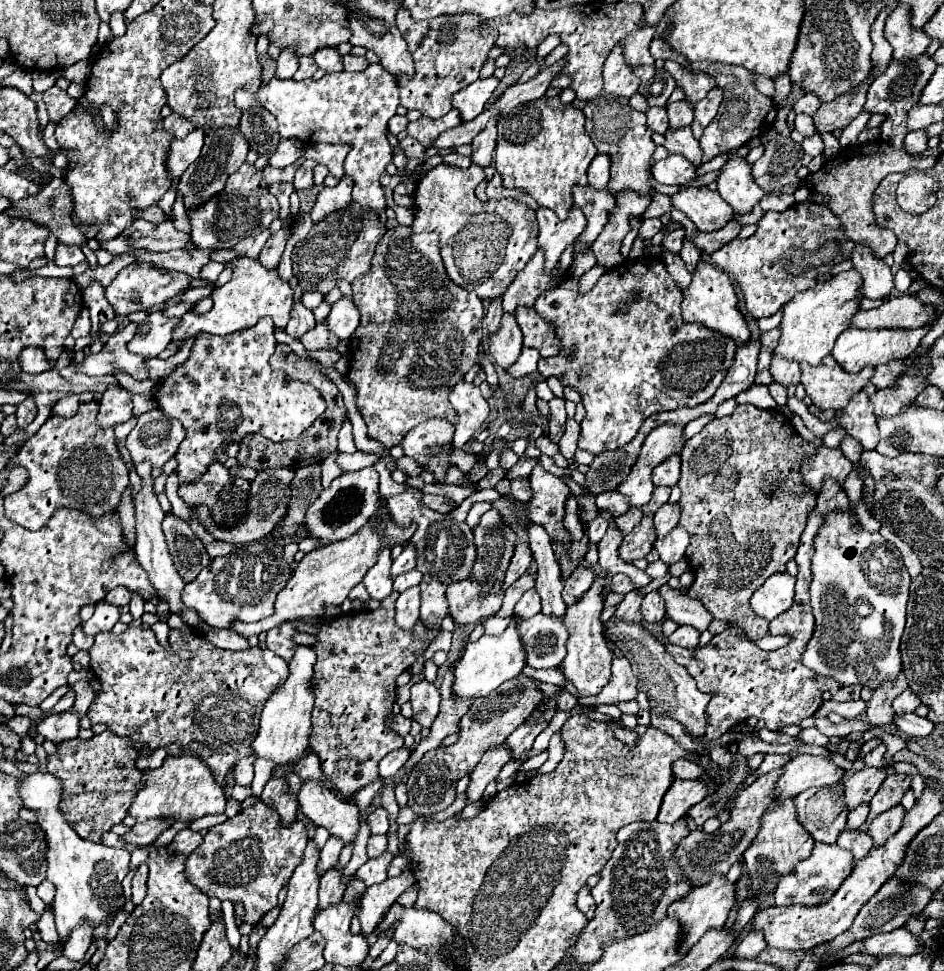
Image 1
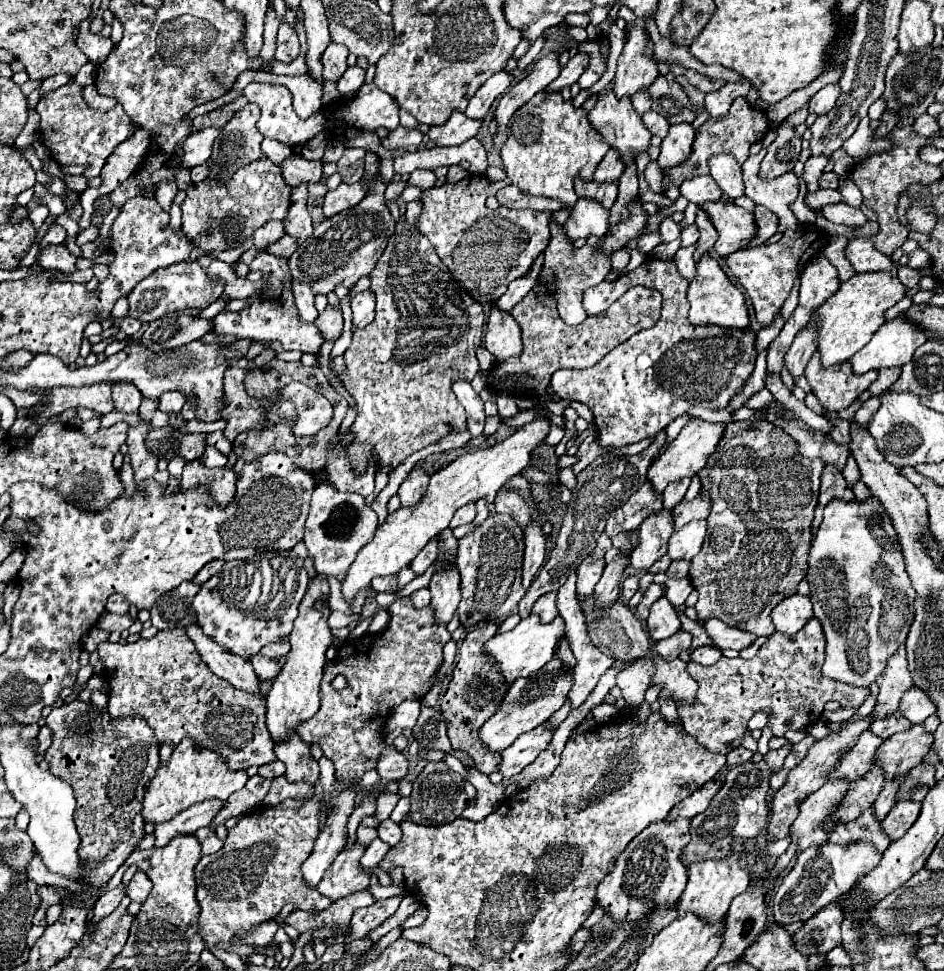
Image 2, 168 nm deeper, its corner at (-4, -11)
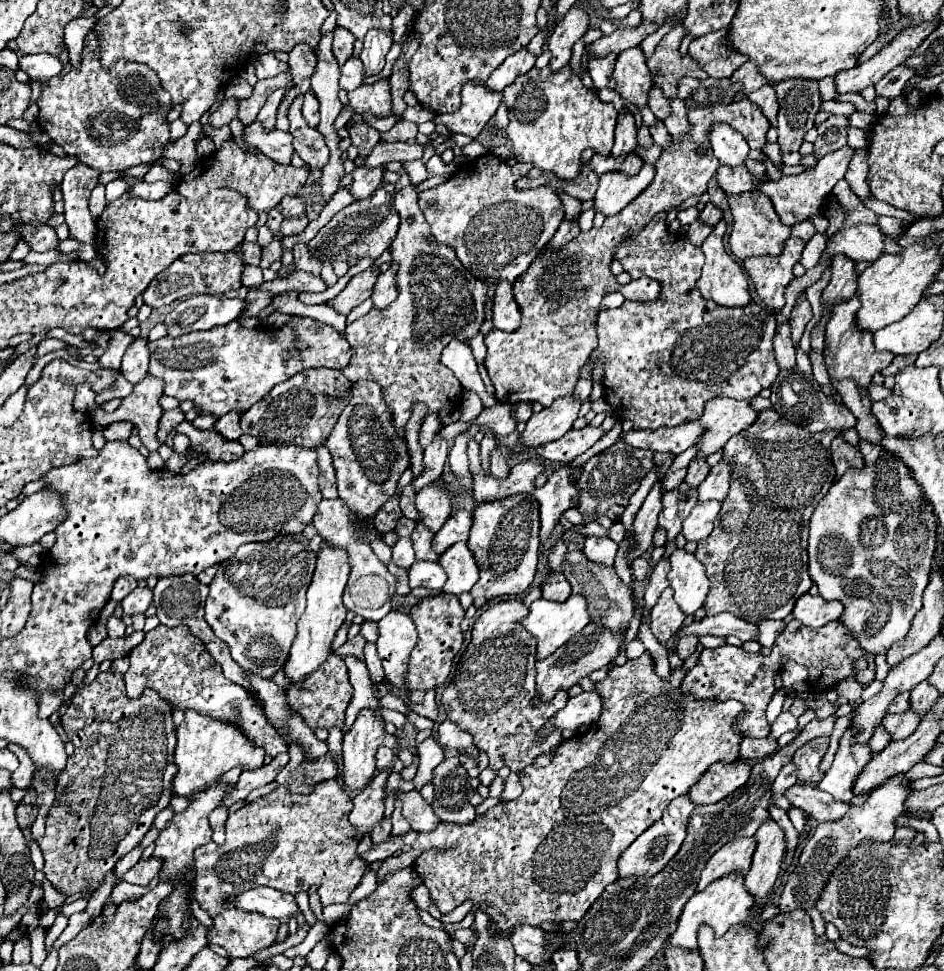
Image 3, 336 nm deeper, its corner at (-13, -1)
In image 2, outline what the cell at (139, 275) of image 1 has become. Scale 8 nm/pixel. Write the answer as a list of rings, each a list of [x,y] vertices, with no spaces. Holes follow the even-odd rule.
[[[182,261],[170,267],[162,267],[142,279],[128,295],[130,311],[128,315],[140,321],[154,321],[160,319],[168,313],[178,313],[178,311],[190,311],[190,309],[204,309],[212,301],[216,301],[222,295],[222,281],[212,281],[206,271],[196,263],[196,261]]]

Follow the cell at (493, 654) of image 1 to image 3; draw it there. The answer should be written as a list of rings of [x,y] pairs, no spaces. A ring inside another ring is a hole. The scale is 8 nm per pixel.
[[[571,595],[563,603],[537,599],[529,609],[531,609],[531,613],[529,613],[529,617],[523,619],[523,627],[527,631],[531,631],[537,639],[537,659],[545,659],[553,651],[557,651],[563,643],[567,643],[573,635],[577,635],[591,621],[591,615],[587,611],[587,603],[585,603],[583,595]]]

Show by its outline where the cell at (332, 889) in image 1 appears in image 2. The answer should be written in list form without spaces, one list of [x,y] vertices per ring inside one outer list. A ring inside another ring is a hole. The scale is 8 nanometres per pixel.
[[[354,843],[350,849],[340,851],[340,855],[326,871],[326,877],[318,883],[318,891],[324,897],[328,897],[330,901],[338,901],[340,897],[368,889],[370,875],[366,875],[360,865],[364,849],[366,849],[364,845]]]

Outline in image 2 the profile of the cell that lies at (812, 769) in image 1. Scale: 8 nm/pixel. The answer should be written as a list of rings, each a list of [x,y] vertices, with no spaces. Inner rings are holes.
[[[866,729],[864,733],[860,733],[858,743],[846,751],[840,759],[840,763],[836,765],[836,769],[832,769],[828,773],[828,779],[844,779],[848,783],[854,783],[858,777],[866,775],[872,767],[874,761],[874,753],[878,749],[878,745],[882,743],[880,737],[876,737],[870,729]]]

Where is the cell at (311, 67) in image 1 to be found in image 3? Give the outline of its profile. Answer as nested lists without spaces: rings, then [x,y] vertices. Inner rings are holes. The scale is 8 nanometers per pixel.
[[[311,91],[305,93],[305,101],[303,101],[303,107],[301,107],[301,113],[307,121],[309,127],[317,127],[319,125],[319,101],[315,99],[315,95],[311,95]]]

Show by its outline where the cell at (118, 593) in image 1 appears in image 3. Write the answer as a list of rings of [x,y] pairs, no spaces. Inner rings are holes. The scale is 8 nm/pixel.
[[[123,575],[123,577],[119,577],[119,579],[115,581],[113,591],[111,591],[111,599],[113,599],[113,601],[121,601],[121,599],[123,599],[125,595],[129,595],[135,587],[137,587],[137,581],[131,579],[129,575]]]

